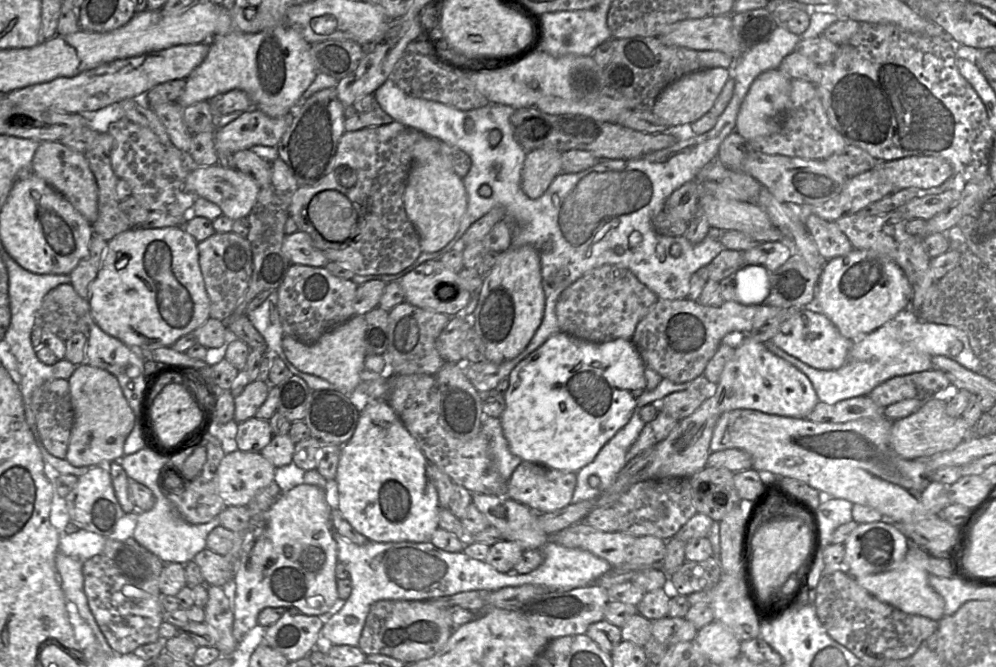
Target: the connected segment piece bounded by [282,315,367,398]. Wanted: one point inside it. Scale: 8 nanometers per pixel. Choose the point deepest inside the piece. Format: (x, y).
(338, 356)

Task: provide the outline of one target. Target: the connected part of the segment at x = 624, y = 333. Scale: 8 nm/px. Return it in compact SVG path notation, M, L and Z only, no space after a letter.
M607 264L589 271L566 288L557 300L556 315L560 331L576 338L595 343L618 338L631 340L637 324L657 301L657 295L641 283L630 270Z

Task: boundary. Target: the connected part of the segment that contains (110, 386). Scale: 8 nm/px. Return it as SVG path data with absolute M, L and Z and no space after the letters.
M84 362L76 367L68 384L74 424L65 459L76 467L107 465L119 461L124 456L125 441L135 425L135 415L117 378L104 369Z

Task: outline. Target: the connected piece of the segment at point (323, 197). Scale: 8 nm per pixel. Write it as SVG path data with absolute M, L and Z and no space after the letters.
M336 190L316 194L309 203L308 216L315 229L331 242L345 241L358 219L353 203Z

